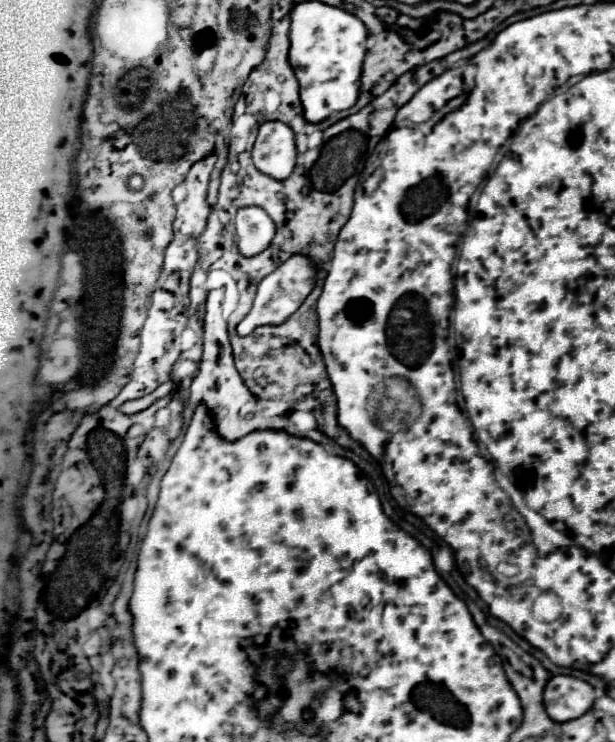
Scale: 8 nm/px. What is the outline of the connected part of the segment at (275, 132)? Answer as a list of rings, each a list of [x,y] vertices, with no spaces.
[[[273,120],[259,128],[253,146],[253,164],[259,172],[275,180],[285,180],[293,174],[297,162],[295,132],[285,122]]]

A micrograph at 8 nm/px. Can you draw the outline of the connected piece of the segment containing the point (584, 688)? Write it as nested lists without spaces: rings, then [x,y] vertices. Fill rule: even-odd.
[[[554,675],[546,685],[543,702],[552,720],[575,720],[593,706],[595,688],[573,676]]]

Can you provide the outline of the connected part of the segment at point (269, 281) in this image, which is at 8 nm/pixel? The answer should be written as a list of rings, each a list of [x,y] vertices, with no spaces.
[[[295,254],[293,258],[283,262],[273,274],[269,274],[259,284],[253,308],[243,318],[243,322],[237,326],[237,334],[239,336],[247,336],[259,326],[279,326],[279,324],[283,324],[293,312],[297,312],[297,308],[309,296],[309,292],[313,290],[313,284],[315,284],[315,276],[317,276],[317,268],[315,268],[313,260],[303,256],[303,254]]]

